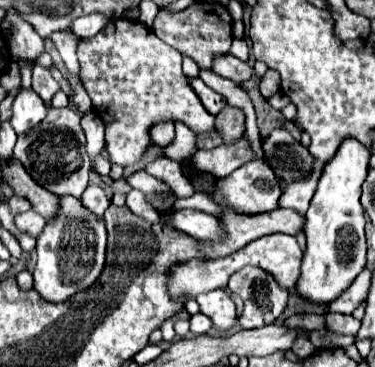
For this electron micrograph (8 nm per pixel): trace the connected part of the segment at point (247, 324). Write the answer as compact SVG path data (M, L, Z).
M243 267L235 271L229 279L229 289L237 293L245 309L239 315L239 325L243 329L257 329L275 323L287 307L289 291L279 287L271 273L259 267Z

